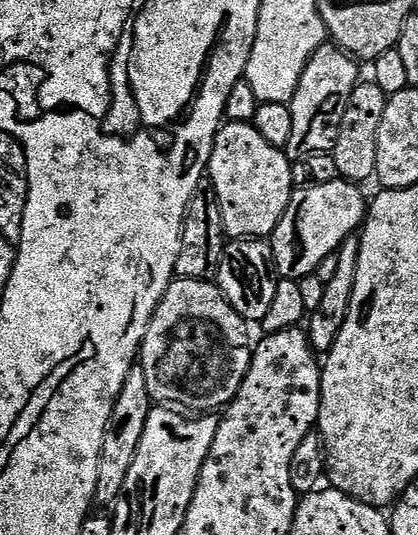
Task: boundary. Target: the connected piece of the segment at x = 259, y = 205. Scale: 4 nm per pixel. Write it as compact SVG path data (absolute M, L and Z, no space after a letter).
M227 122L220 127L219 133L215 135L215 145L211 151L209 179L221 210L223 230L228 237L237 240L270 237L275 231L277 222L281 222L291 201L293 191L291 165L292 161L287 159L286 151L269 146L269 142L265 142L265 138L261 138L261 134L255 129L254 123Z

